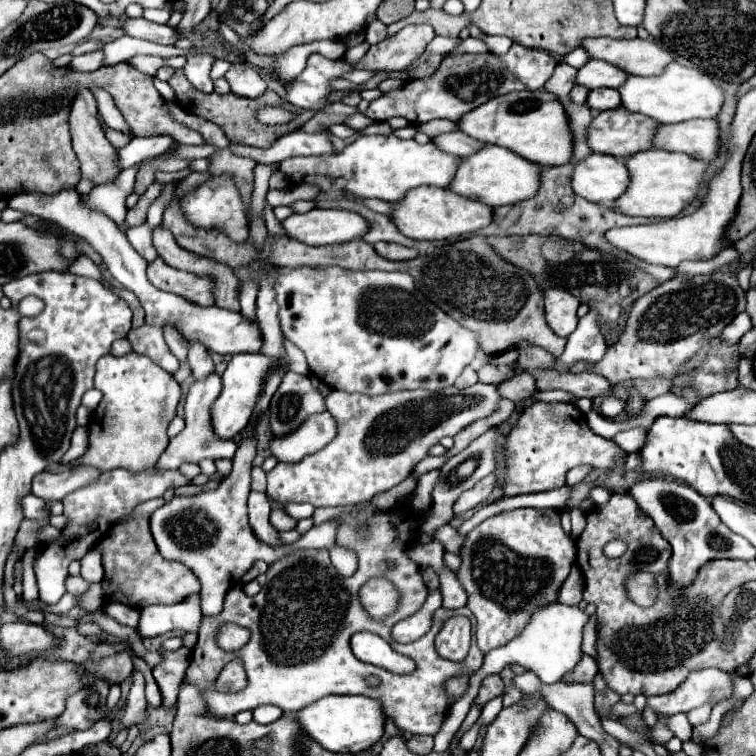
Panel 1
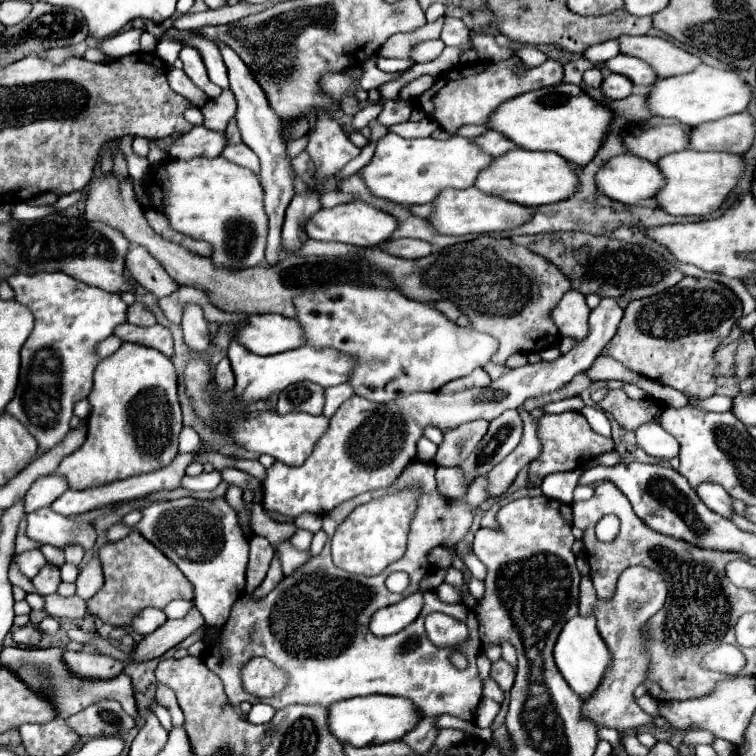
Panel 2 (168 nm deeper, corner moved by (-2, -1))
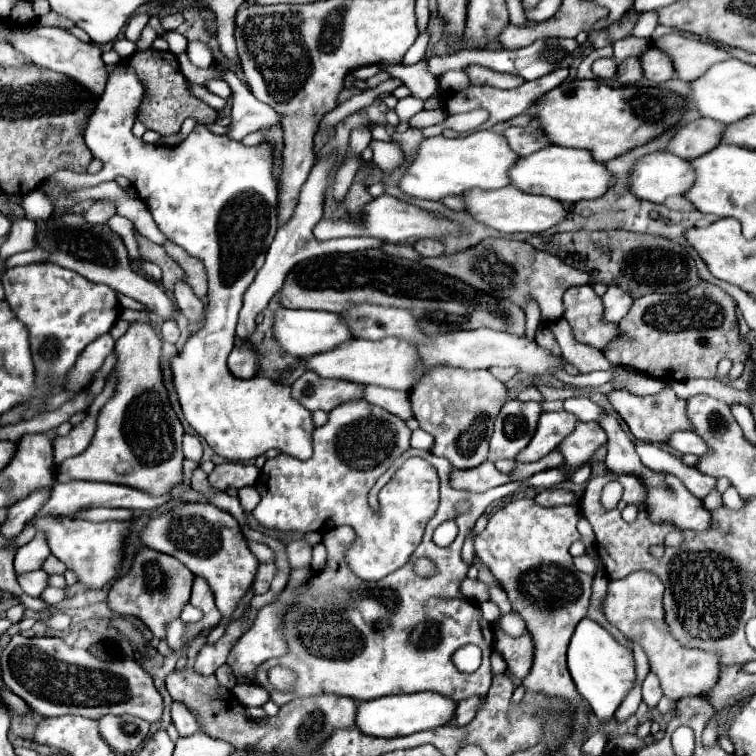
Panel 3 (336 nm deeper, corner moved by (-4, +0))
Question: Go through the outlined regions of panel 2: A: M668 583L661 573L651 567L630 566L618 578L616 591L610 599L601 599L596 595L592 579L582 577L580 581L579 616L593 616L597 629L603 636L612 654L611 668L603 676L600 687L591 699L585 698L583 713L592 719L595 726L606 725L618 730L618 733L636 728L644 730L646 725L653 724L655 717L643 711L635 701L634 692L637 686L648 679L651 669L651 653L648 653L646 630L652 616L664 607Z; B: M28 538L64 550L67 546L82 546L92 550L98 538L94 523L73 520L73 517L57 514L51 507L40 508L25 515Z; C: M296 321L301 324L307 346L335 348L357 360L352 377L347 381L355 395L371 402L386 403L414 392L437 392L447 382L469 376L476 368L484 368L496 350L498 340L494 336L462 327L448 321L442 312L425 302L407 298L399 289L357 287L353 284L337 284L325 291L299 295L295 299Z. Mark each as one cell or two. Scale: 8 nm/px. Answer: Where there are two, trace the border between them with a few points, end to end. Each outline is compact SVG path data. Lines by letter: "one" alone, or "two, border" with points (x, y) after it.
A: one
B: one
C: one

